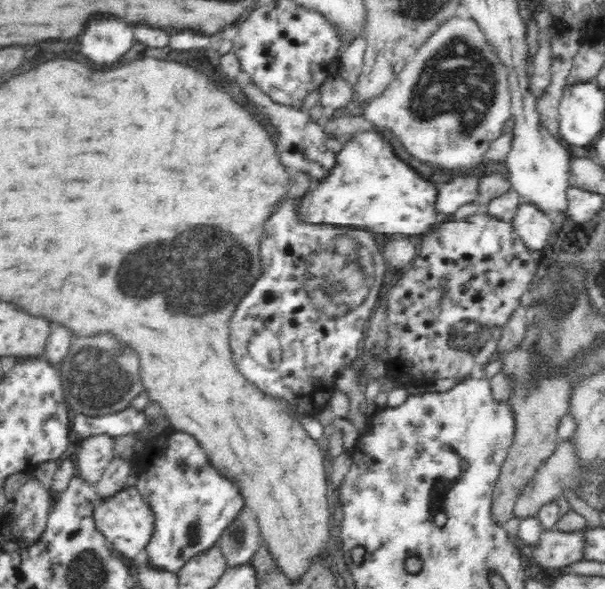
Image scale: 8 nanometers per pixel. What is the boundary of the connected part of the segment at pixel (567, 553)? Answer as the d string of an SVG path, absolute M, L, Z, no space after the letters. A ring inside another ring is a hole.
M587 528L578 532L543 530L539 542L532 552L539 573L556 572L579 560L586 560L586 556L584 556L586 532Z

